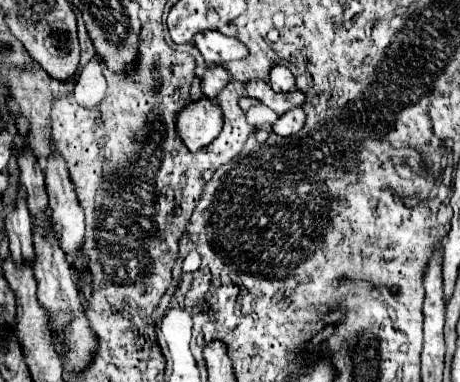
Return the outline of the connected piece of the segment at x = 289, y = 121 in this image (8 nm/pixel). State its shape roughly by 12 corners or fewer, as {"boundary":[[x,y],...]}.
{"boundary":[[294,107],[276,119],[272,131],[296,135],[304,127],[304,111]]}

